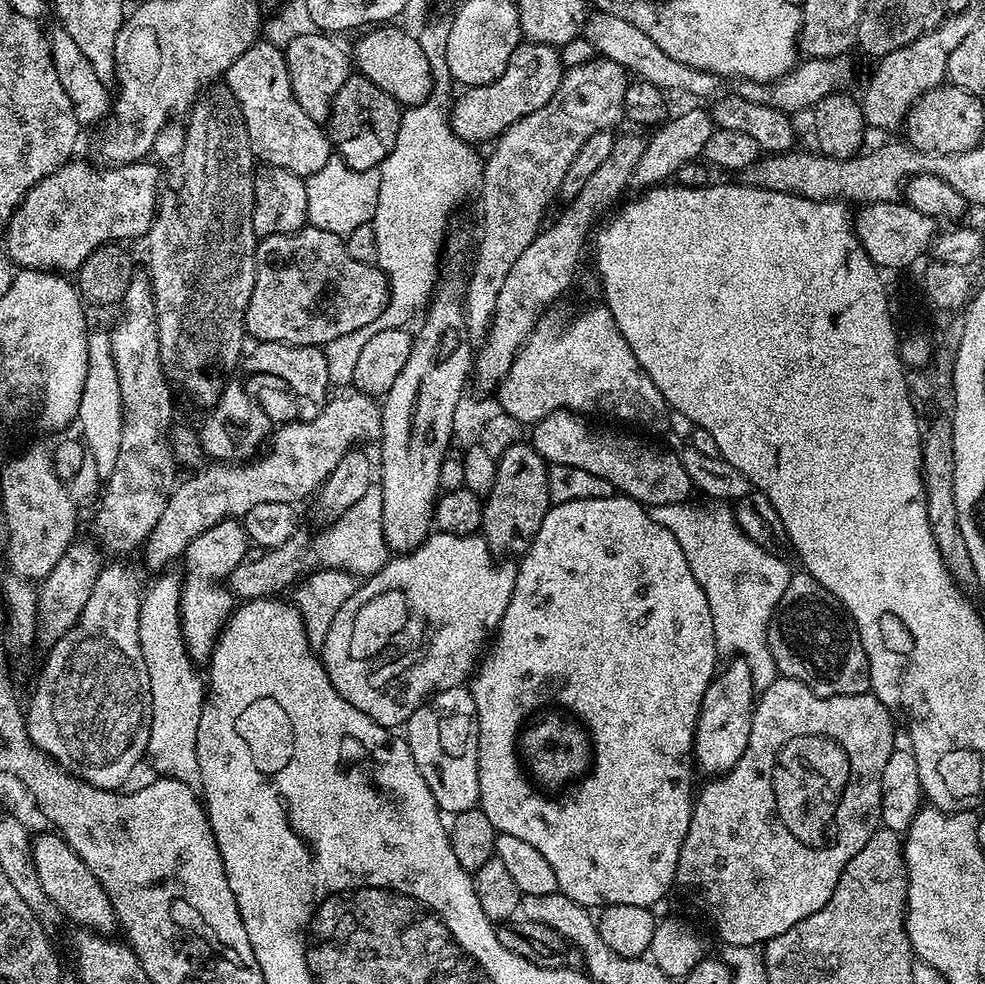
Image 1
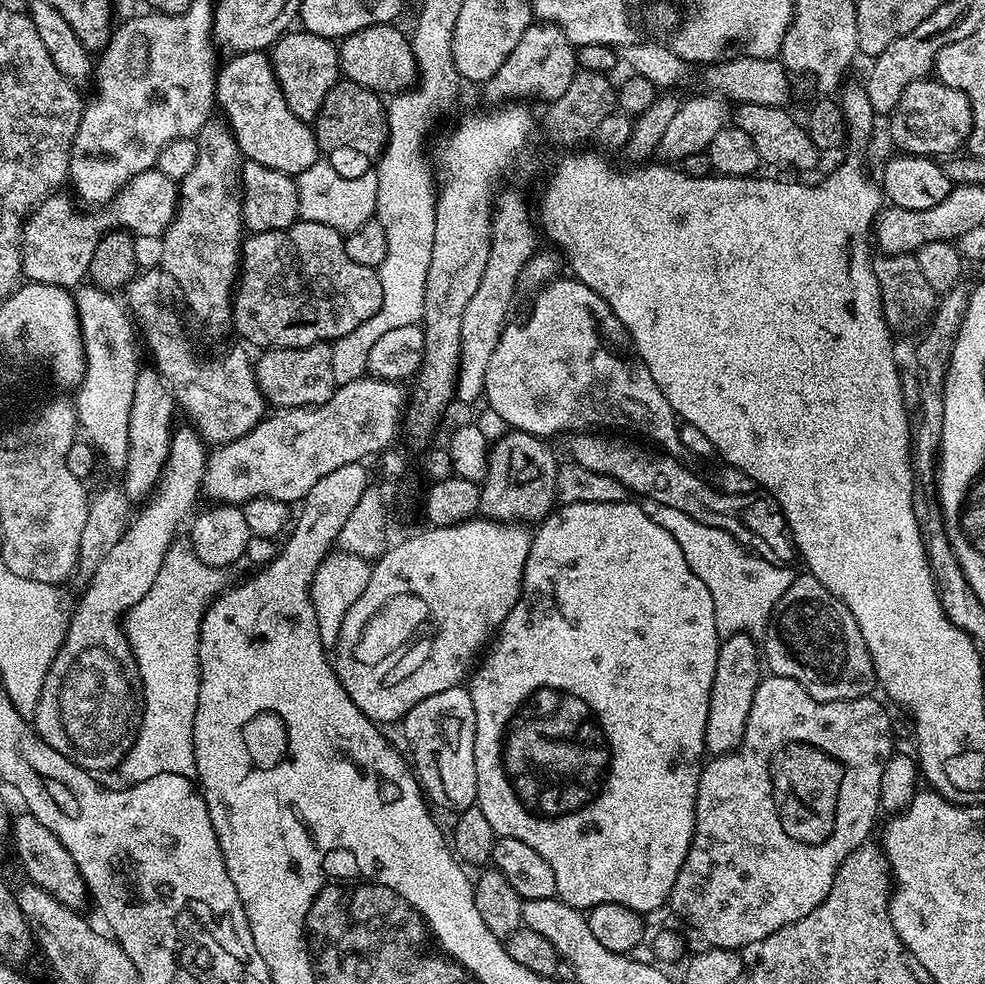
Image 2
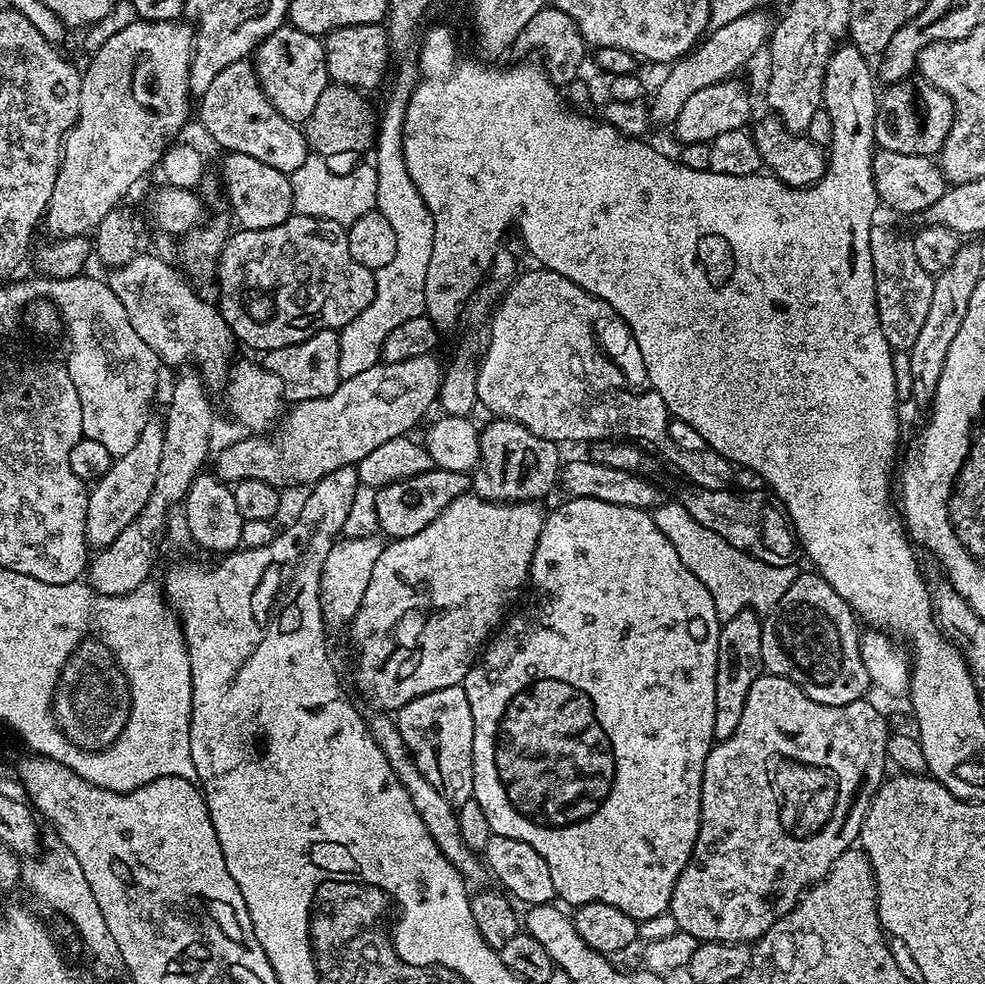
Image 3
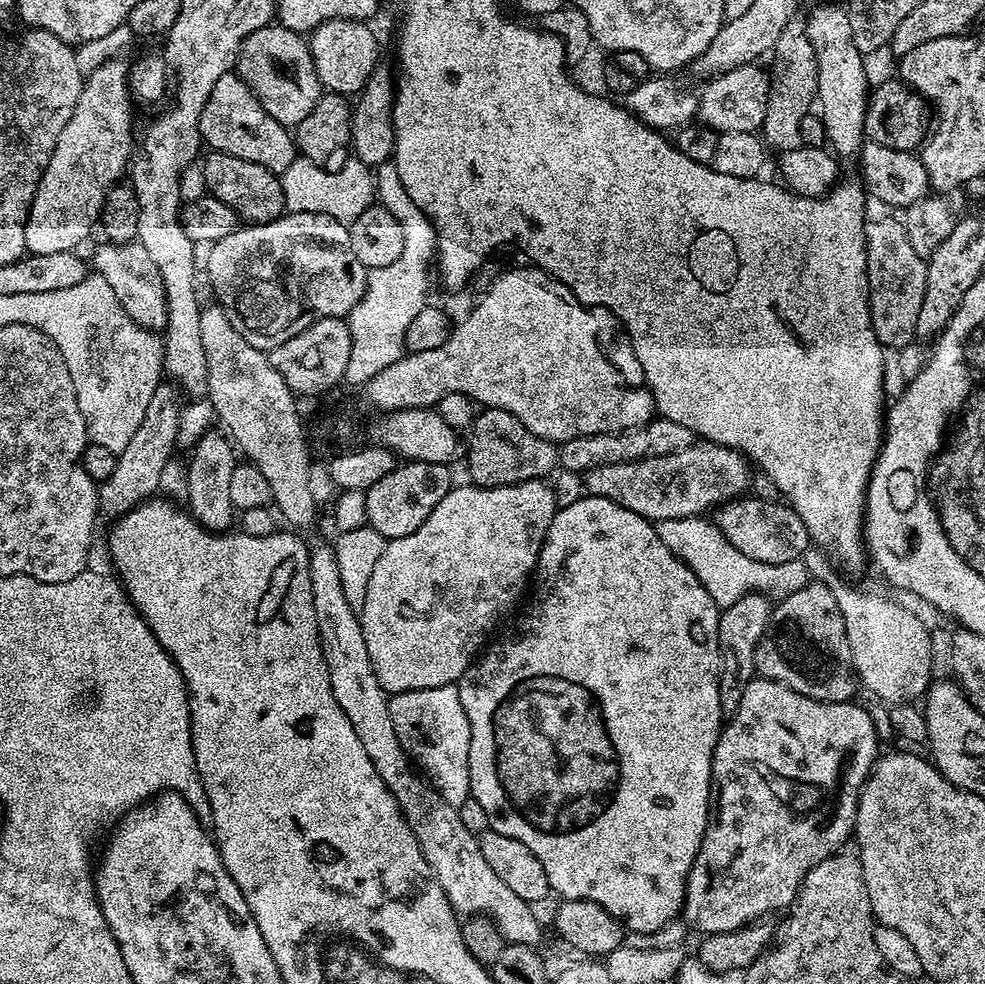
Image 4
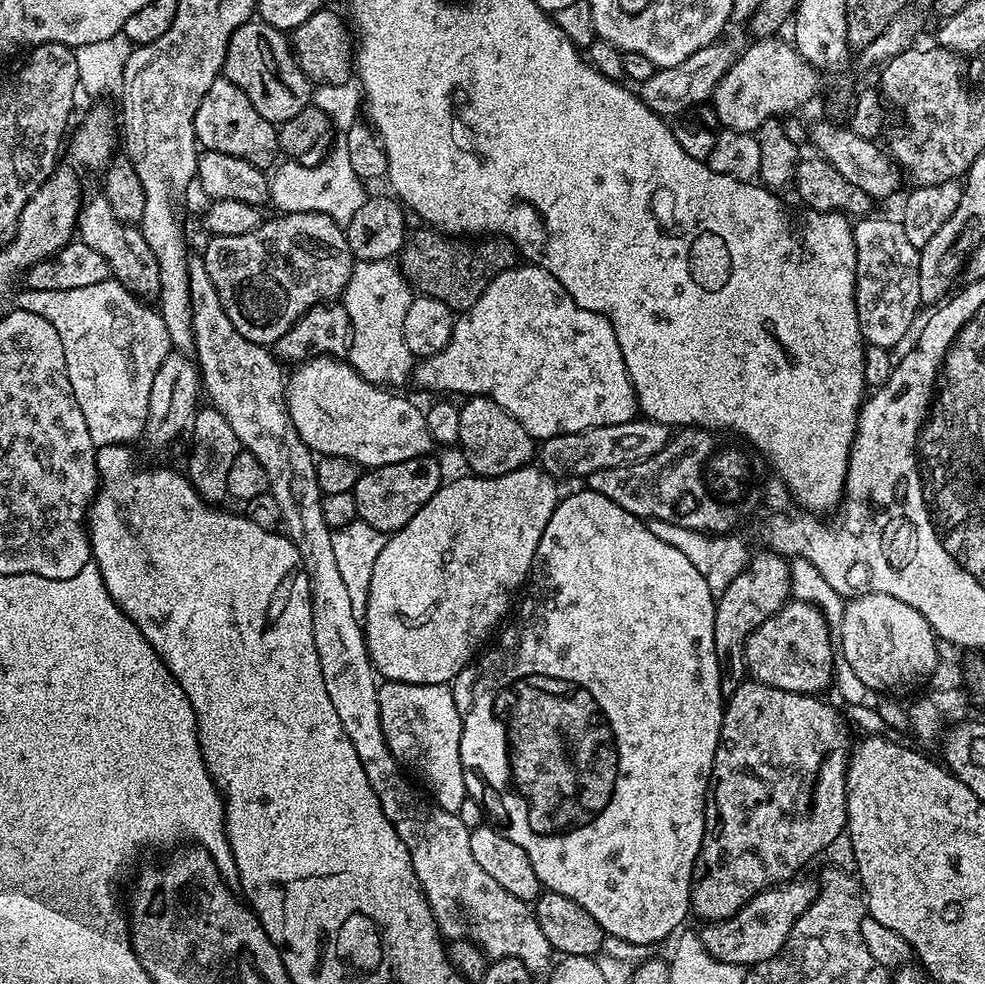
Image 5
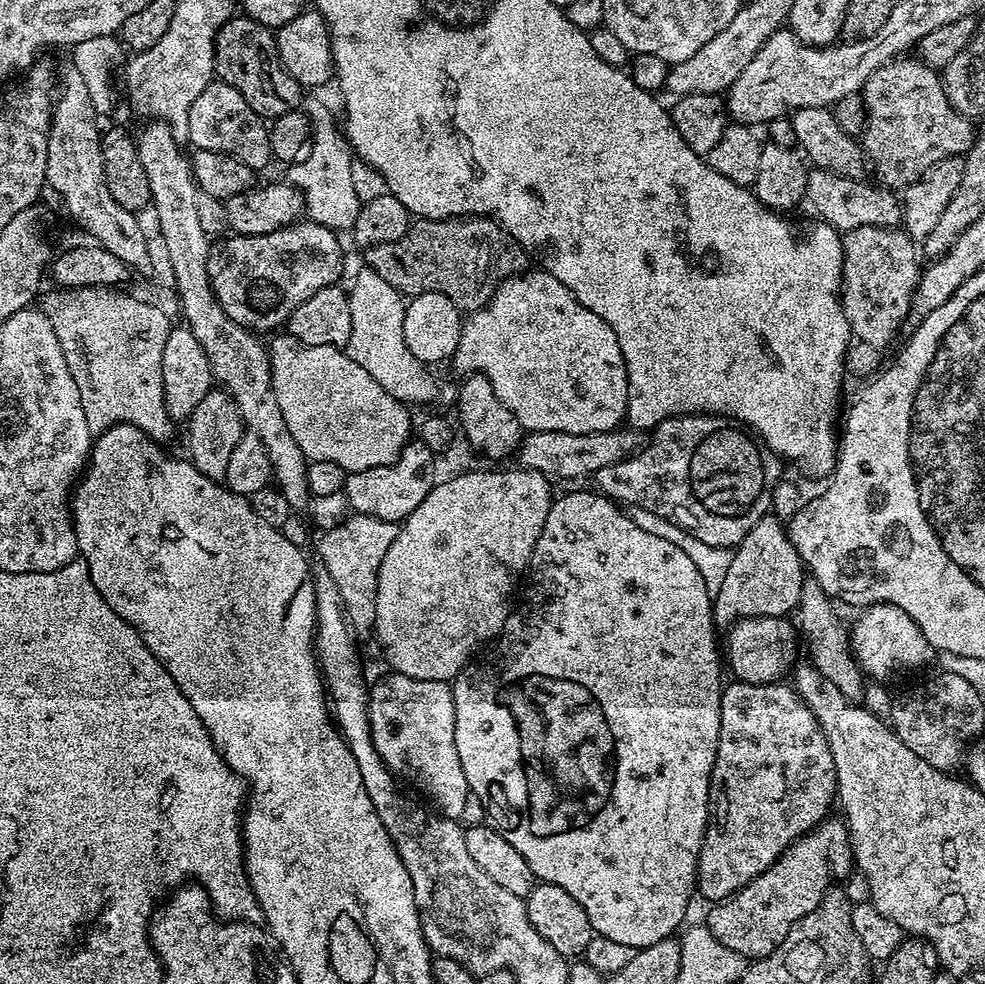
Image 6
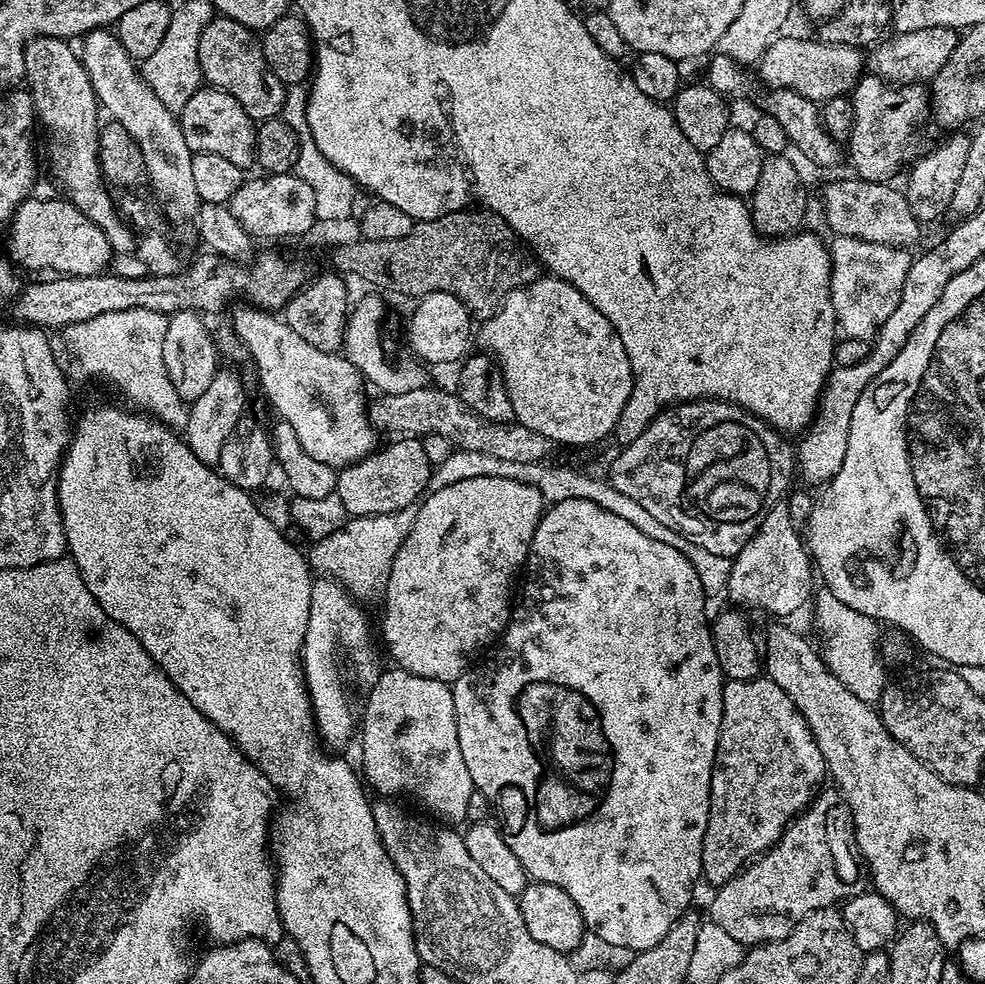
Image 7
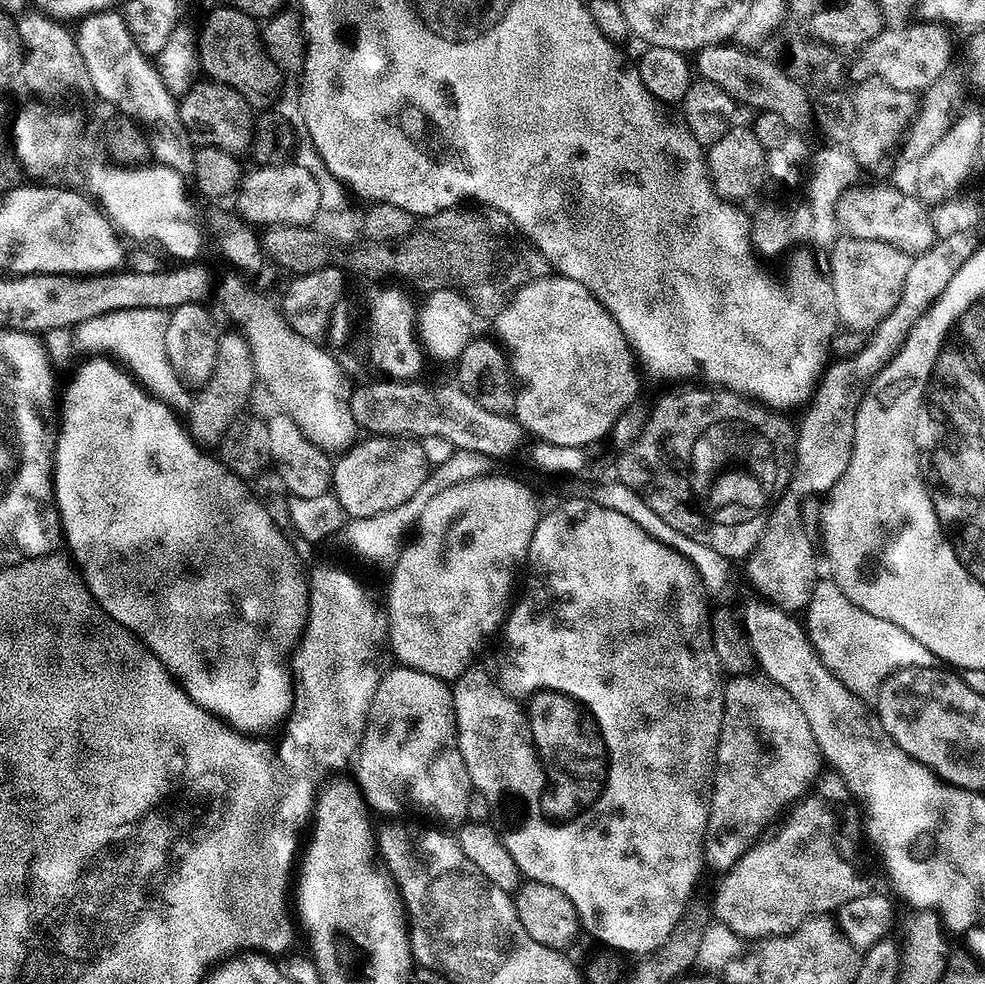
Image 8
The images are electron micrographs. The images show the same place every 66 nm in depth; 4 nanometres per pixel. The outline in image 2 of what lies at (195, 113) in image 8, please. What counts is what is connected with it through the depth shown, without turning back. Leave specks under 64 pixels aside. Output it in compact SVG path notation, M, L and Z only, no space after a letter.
M267 51L263 52L237 52L231 57L228 65L221 67L216 73L216 99L215 103L224 111L223 119L237 140L243 155L253 164L270 166L279 172L299 174L314 166L321 159L322 153L313 125L306 120L300 120L290 110L286 98L280 89L276 71L272 69L272 62Z

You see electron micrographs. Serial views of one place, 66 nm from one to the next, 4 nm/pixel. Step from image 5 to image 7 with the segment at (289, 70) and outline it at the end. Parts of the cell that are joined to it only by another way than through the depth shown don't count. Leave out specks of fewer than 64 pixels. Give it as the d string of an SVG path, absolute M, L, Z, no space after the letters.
M213 15L212 21L200 35L198 56L203 79L211 87L220 88L238 102L242 102L242 110L246 110L246 114L250 114L252 120L257 122L275 120L281 115L286 85L280 81L278 74L274 74L274 70L270 70L261 37L253 29L242 26L242 22L234 22L234 18L229 16Z

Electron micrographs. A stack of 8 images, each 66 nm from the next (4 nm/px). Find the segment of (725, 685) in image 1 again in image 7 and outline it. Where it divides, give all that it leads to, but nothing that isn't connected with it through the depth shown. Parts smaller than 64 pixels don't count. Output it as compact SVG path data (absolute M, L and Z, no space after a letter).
M781 502L768 509L766 518L762 518L762 526L758 526L750 542L746 542L732 560L726 596L736 603L733 605L744 610L757 608L772 616L788 616L807 600L809 603L814 592L812 576L814 580L814 564L808 555L805 537L801 529L790 522L787 503Z

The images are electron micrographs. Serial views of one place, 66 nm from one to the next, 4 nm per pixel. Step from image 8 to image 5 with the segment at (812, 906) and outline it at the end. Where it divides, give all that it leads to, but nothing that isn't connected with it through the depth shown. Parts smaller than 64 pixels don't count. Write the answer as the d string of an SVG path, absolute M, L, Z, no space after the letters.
M792 878L787 882L769 886L757 896L749 898L734 915L727 916L724 920L705 923L703 925L704 929L699 929L698 935L702 944L706 946L706 950L710 950L710 954L714 954L714 958L718 958L722 962L730 962L731 964L741 966L751 966L779 956L781 950L784 949L784 944L788 941L788 935L796 919L816 901L816 893L818 891L817 881L815 879L800 879Z

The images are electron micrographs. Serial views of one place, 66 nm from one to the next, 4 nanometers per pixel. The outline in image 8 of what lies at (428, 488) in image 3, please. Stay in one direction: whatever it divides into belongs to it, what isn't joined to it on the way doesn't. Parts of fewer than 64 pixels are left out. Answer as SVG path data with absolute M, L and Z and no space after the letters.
M387 436L366 439L354 444L332 466L330 492L337 496L346 516L353 520L370 518L374 514L394 510L394 506L402 506L402 502L414 498L430 471L419 439Z

